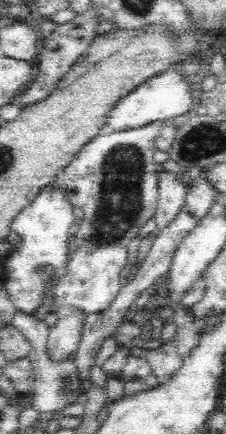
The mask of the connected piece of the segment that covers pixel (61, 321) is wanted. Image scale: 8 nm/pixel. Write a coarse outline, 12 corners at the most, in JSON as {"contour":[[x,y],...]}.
{"contour":[[75,307],[55,310],[47,355],[67,362],[78,349],[86,315]]}

